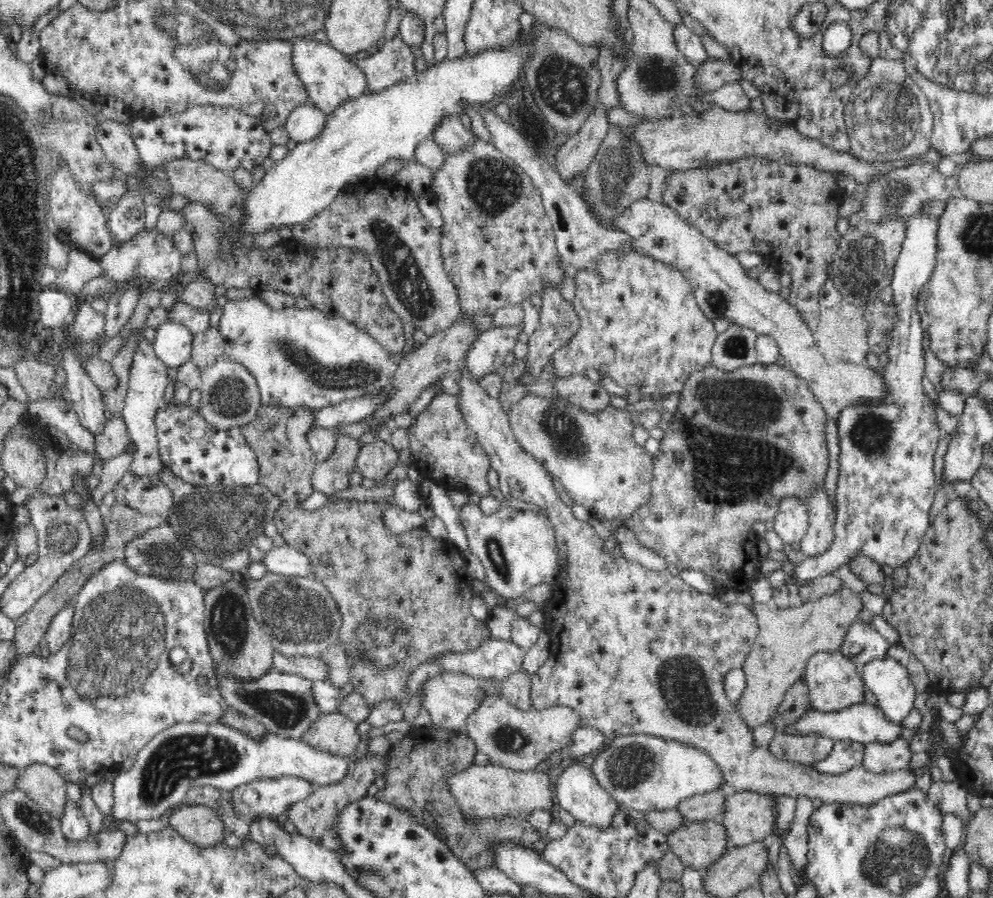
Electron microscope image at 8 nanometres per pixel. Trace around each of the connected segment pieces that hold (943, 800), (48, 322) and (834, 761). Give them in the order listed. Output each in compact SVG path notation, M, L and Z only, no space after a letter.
M942 779L932 780L927 795L938 805L942 814L955 814L962 820L963 828L970 824L972 812L968 808L966 794L969 789L961 781L945 782Z
M47 286L39 294L40 305L39 321L44 326L59 331L66 322L66 316L72 312L70 292L56 286Z
M835 740L832 750L813 766L828 775L847 773L853 766L863 762L866 743L853 740Z

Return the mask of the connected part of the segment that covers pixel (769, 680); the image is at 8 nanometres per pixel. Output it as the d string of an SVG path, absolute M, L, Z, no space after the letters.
M840 588L834 594L807 601L799 607L780 608L772 602L765 604L754 602L754 612L757 616L759 632L754 641L754 646L741 664L746 680L741 695L737 698L735 708L751 729L766 724L767 721L772 719L789 688L803 679L807 660L815 652L834 651L843 644L848 627L852 624L852 621L859 618L858 614L862 611L862 608L863 604L858 593L848 588Z

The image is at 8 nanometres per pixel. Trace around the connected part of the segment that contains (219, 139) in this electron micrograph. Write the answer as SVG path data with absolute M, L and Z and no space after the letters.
M215 102L176 114L134 118L130 129L140 157L152 173L168 159L178 157L202 159L227 173L236 168L252 172L270 162L268 155L273 146L259 118L238 112L232 107L219 107Z

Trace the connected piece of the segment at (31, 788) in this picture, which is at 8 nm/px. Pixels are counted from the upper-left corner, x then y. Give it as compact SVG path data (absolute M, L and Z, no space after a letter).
M32 763L25 766L18 778L18 790L36 800L50 815L61 818L66 796L65 780L52 766Z

